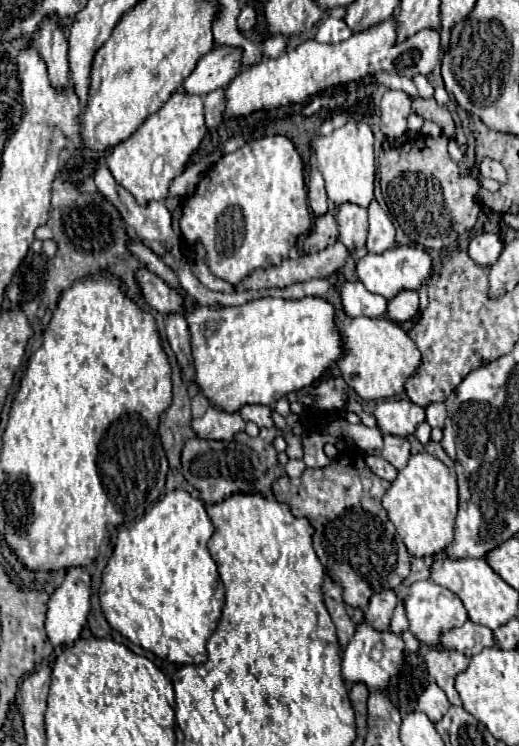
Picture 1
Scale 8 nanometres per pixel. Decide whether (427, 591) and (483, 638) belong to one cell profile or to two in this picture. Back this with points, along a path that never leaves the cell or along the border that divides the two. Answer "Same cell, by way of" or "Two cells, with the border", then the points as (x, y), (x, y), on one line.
Two cells, with the border (437, 645), (437, 643), (439, 642), (440, 634), (443, 634), (444, 632), (451, 630), (452, 628), (462, 626), (462, 624), (465, 624), (469, 619)

